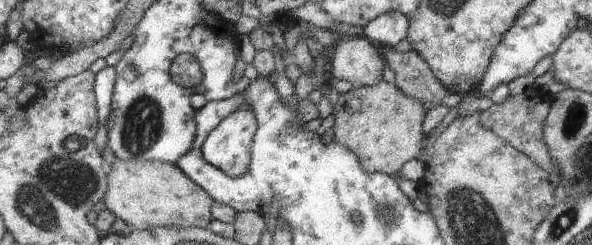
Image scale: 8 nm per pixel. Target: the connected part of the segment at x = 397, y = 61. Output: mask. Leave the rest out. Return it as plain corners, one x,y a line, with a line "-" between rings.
391,48
386,57
390,67
396,72
396,83
405,95
421,100
423,104
426,104
427,111
443,104
441,101
449,92
416,51
399,53

